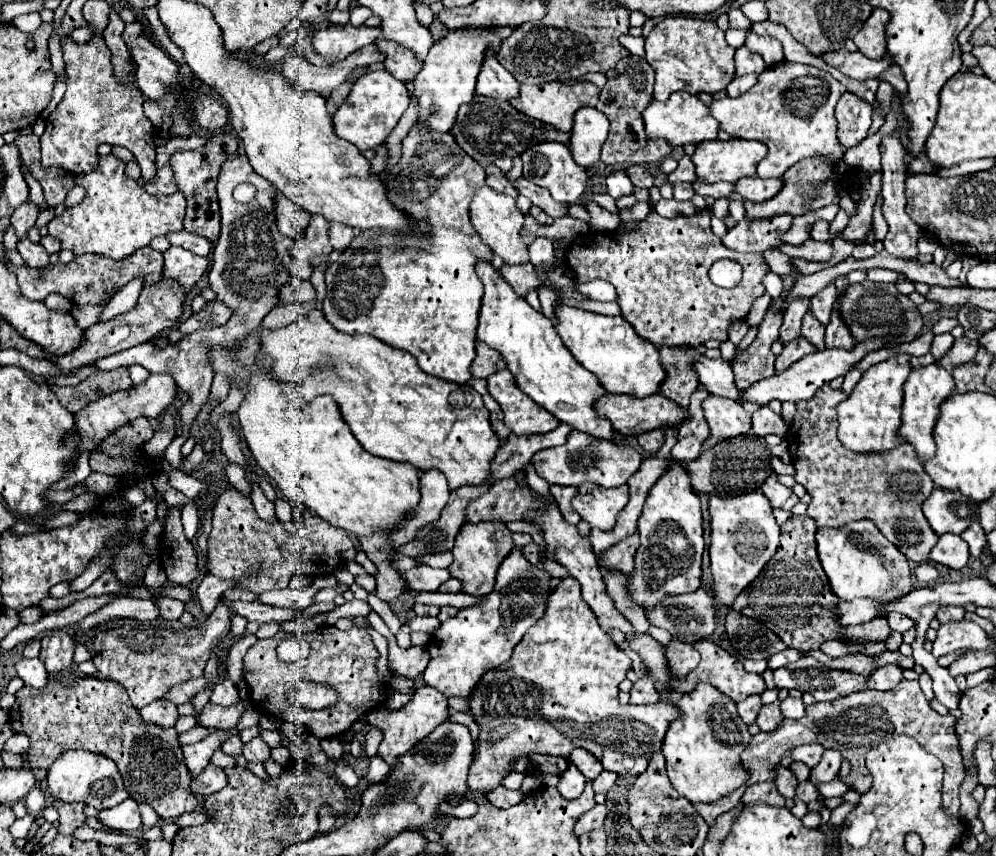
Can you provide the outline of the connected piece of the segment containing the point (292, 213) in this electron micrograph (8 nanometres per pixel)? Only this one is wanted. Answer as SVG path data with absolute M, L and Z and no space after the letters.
M277 194L275 196L275 218L277 218L277 228L281 234L289 236L295 240L295 236L299 236L299 232L303 232L303 228L307 228L309 224L309 212L303 212L301 208L295 208L295 204L291 204L291 200L287 200L287 196Z

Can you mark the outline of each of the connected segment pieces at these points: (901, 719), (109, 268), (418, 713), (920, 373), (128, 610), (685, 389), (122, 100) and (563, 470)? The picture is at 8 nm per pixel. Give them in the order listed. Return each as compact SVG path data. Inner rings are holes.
M903 679L903 684L891 692L877 692L877 690L867 690L867 692L857 692L851 696L845 696L843 700L833 700L833 702L815 702L805 708L805 716L799 720L789 720L785 718L775 732L759 732L757 736L751 738L749 746L741 752L741 766L747 770L749 780L733 790L727 796L721 796L715 802L709 804L693 804L695 810L703 816L703 820L711 826L715 818L723 812L733 810L739 802L741 796L745 794L745 788L751 784L767 782L775 778L775 770L779 768L779 760L783 752L803 746L803 744L821 744L823 748L833 748L839 750L843 760L851 764L851 772L843 780L847 788L865 794L871 788L871 774L865 770L865 754L889 738L895 736L909 736L917 738L919 744L933 756L937 756L945 764L945 780L943 780L943 804L945 810L951 816L959 816L959 786L965 778L963 770L963 760L959 754L959 742L955 736L955 718L951 714L937 714L925 694L919 688L917 680Z
M141 248L139 252L131 254L127 260L107 260L105 256L75 256L73 262L69 264L47 264L43 268L29 268L29 266L13 266L11 262L5 264L19 280L21 292L23 296L27 296L29 300L43 300L49 292L57 292L61 296L65 296L67 300L71 300L73 304L85 306L85 304L97 304L99 300L105 300L107 296L111 296L113 290L123 288L129 280L143 276L145 278L145 286L153 284L155 280L161 278L161 270L163 270L163 254L155 252L153 248Z
M423 686L423 688L415 690L415 694L411 696L409 704L405 704L405 706L399 708L399 710L393 710L393 712L391 712L391 710L387 710L385 706L381 706L381 708L371 710L371 712L365 716L365 720L367 720L369 726L379 728L379 730L383 732L383 740L381 740L381 744L379 744L377 756L383 758L387 764L397 764L399 756L411 752L413 746L419 744L423 738L427 738L427 736L435 730L435 726L441 724L445 718L449 718L447 698L445 698L439 690L435 690L435 688L431 688L431 686Z
M937 362L929 364L929 366L919 366L919 368L913 368L905 386L903 386L903 392L905 392L905 400L903 400L903 426L899 430L899 434L915 448L917 456L921 462L929 460L933 454L935 454L935 442L933 442L933 426L935 426L935 420L937 420L937 414L939 414L939 406L941 402L955 392L955 380L953 376L945 370L945 368L939 368Z
M115 598L109 604L101 606L93 614L85 616L79 624L75 624L77 630L87 632L91 628L97 628L101 624L107 624L109 620L155 620L159 618L159 610L155 600L135 600L135 598Z
M659 348L667 380L663 382L661 394L677 402L681 408L689 406L691 394L697 390L699 380L693 370L691 360L703 354L705 348Z
M63 36L63 60L67 66L67 92L55 112L47 118L47 128L41 136L41 164L59 166L73 174L95 170L97 146L119 144L133 152L141 166L143 182L155 180L155 126L143 114L143 94L135 88L123 88L111 76L111 52L103 44L103 36L93 36L87 44L75 44Z
M573 430L567 436L567 442L563 446L555 446L555 448L537 452L531 458L531 464L533 464L535 472L549 484L581 486L583 482L593 482L603 488L617 488L617 486L625 484L631 474L637 472L637 468L641 466L641 458L639 458L637 450L631 446L619 446L615 442L595 440L593 436Z

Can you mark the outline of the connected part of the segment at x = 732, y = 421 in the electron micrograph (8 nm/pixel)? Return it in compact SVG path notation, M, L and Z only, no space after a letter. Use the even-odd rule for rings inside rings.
M709 396L707 400L703 400L703 410L705 420L711 428L711 436L705 442L703 450L707 450L711 444L717 444L723 438L747 434L751 428L751 414L745 412L745 408L735 400Z

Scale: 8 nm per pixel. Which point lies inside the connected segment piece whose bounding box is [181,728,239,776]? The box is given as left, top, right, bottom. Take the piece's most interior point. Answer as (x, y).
(197, 756)

